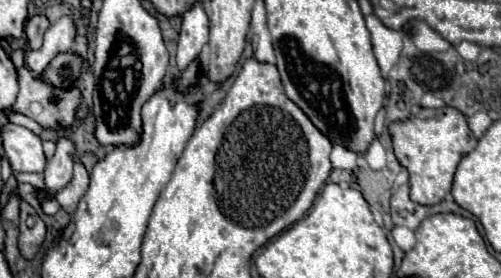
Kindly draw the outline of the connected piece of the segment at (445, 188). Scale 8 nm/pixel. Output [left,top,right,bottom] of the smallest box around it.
[390,107,476,205]

